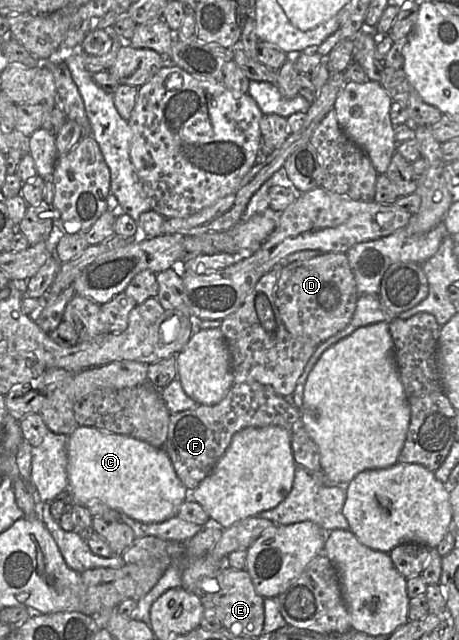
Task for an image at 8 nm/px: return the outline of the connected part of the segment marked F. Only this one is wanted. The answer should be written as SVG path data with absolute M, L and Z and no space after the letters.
M259 382L233 384L218 404L198 405L171 414L164 450L178 478L188 490L194 490L223 456L235 433L246 427L272 425L291 432L293 424L300 418L300 408L287 403L272 386Z

